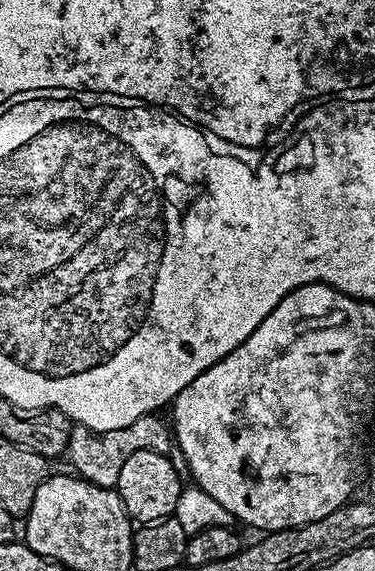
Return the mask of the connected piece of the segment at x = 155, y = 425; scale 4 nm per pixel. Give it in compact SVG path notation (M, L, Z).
M150 415L135 419L122 429L115 431L103 431L97 433L89 429L86 425L74 424L69 440L67 458L73 464L72 472L76 476L98 485L104 489L114 488L119 479L119 471L123 471L123 463L127 463L130 455L135 455L135 451L155 451L156 453L168 454L169 448L172 450L175 445L175 438L170 426L160 421L160 416Z

